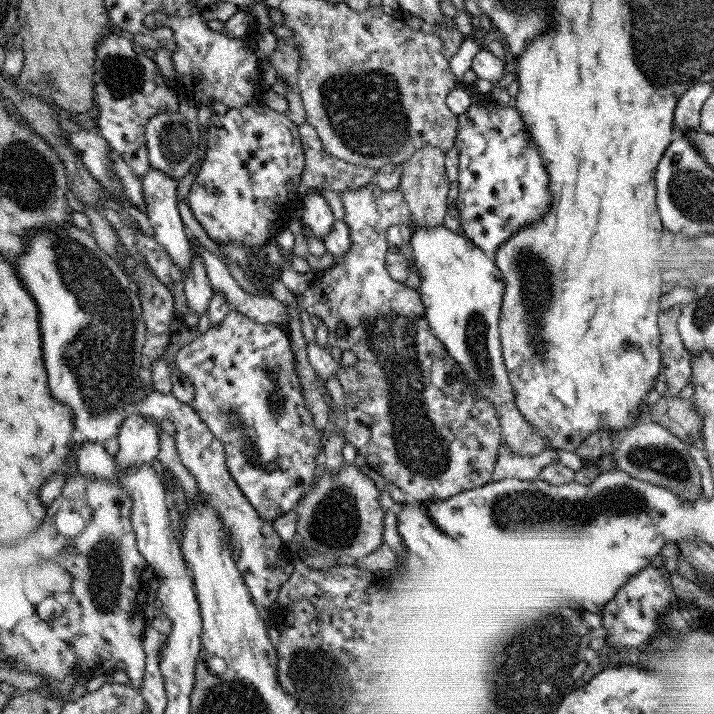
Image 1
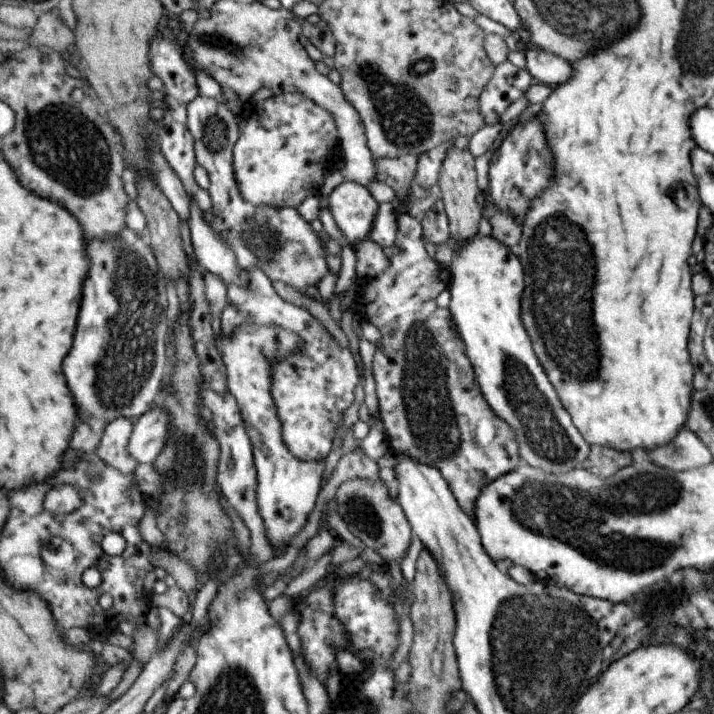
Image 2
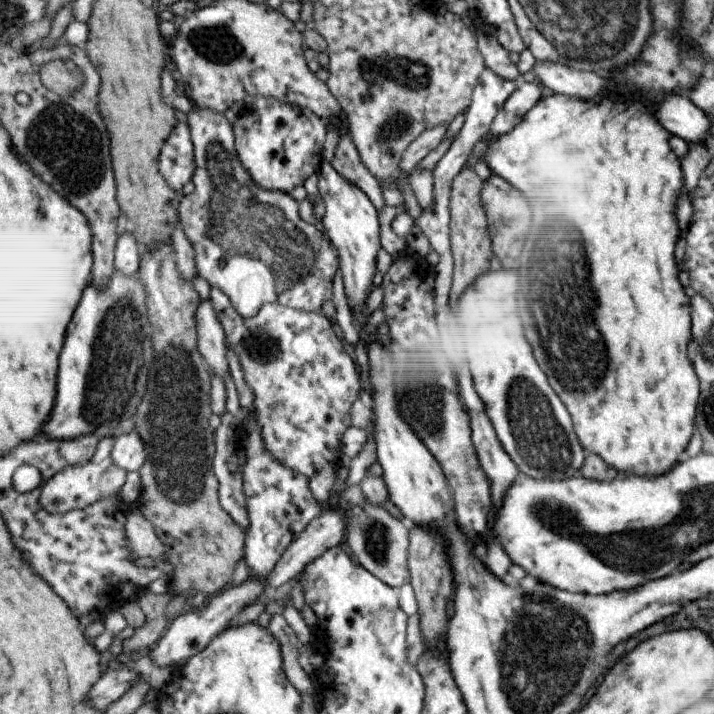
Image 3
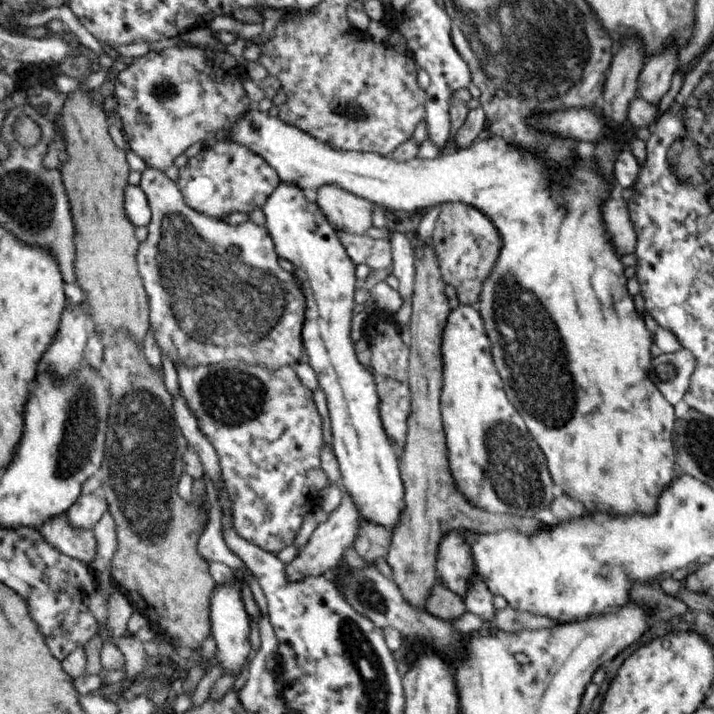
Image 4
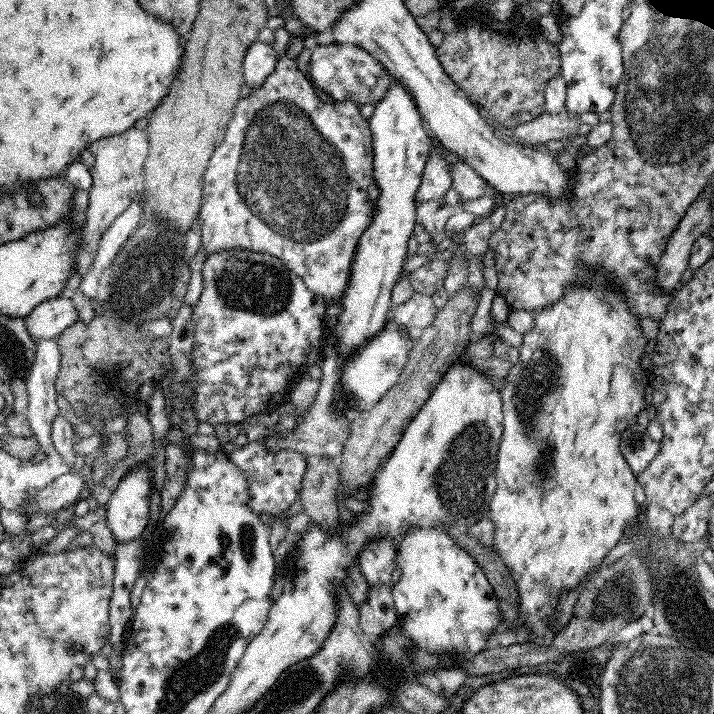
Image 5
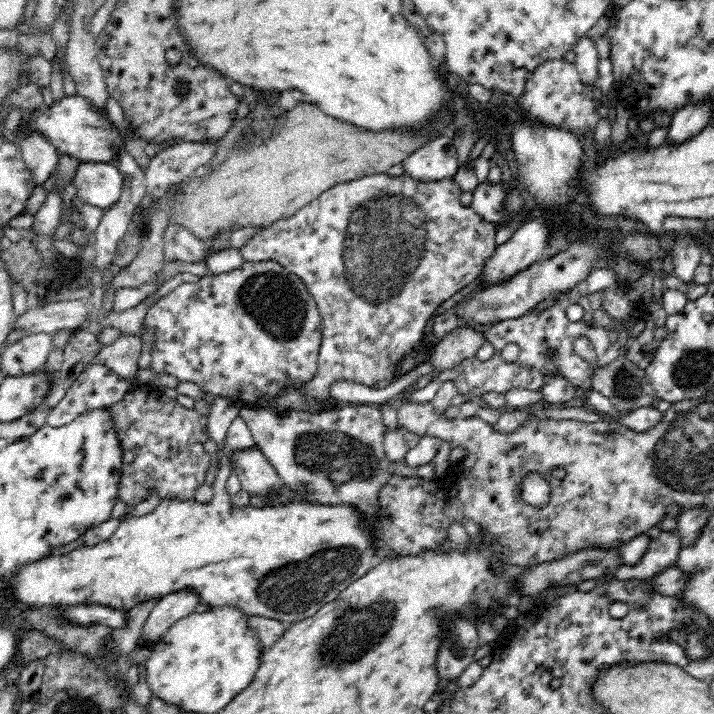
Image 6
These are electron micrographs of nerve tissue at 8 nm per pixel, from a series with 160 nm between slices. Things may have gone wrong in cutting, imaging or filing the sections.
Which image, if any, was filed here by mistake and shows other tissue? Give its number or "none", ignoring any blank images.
none

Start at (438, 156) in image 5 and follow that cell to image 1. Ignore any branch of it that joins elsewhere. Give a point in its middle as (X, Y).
(376, 91)

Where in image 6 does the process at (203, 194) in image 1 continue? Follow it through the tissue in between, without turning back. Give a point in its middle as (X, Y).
(493, 204)

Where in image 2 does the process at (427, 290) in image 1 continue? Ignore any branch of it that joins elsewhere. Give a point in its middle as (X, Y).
(486, 296)

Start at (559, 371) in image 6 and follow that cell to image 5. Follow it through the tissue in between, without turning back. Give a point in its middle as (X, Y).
(469, 184)

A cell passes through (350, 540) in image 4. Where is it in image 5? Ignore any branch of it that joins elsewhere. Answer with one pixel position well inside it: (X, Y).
(325, 431)

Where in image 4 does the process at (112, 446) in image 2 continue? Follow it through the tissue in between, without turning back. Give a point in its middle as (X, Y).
(59, 532)

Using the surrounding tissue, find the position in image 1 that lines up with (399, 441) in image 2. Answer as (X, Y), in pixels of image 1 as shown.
(375, 456)

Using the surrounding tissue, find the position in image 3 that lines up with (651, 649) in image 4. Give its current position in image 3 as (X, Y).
(666, 629)

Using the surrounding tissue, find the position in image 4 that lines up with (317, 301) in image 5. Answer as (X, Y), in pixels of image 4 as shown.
(299, 392)

